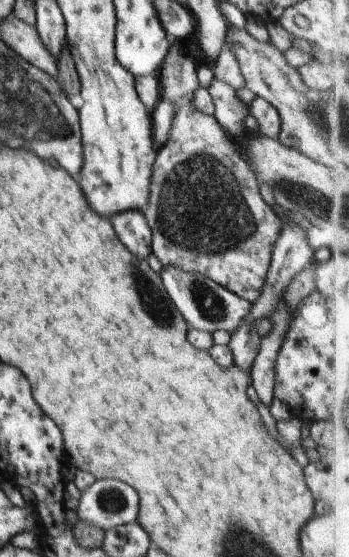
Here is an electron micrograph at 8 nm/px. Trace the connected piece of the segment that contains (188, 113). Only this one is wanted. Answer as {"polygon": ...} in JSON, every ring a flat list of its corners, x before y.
{"polygon":[[173,43,168,48,167,54,164,56,157,72,158,87,160,90,159,100,166,102,172,106,173,116,171,117,171,128,167,133,166,141,163,146,156,152,156,157,152,166,150,183,148,186,148,201,143,208,145,220,149,225,151,231,150,250,158,258,162,266,173,265,182,268,184,271,199,273,207,278,213,280,218,285,232,291,239,298,244,298,246,301,252,303,258,299,262,286,266,279,266,272,270,263,270,252,277,240,280,231,280,220,271,209,271,206,265,202,260,195,258,189,258,178,252,166,240,155,236,149,234,142,221,130,213,115,203,114,199,112,192,103,193,93,197,90,198,80,196,77,196,62,191,55,184,53,179,44]]}

